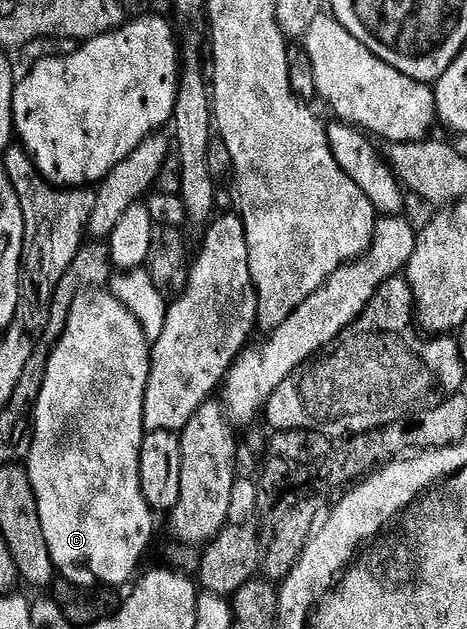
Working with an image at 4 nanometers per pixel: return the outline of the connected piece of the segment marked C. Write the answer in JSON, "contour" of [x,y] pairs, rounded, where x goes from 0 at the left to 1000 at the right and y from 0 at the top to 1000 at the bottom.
{"contour":[[[233,459],[171,463],[163,477],[154,477],[141,520],[94,591],[86,636],[73,650],[73,698],[51,736],[69,763],[69,782],[77,782],[86,839],[94,839],[94,859],[103,859],[103,878],[118,901],[133,908],[178,900],[201,917],[195,921],[236,935],[276,927],[298,911],[296,898],[330,849],[334,817],[300,776],[300,712],[315,685],[308,623],[321,596],[321,552],[291,502]]]}

